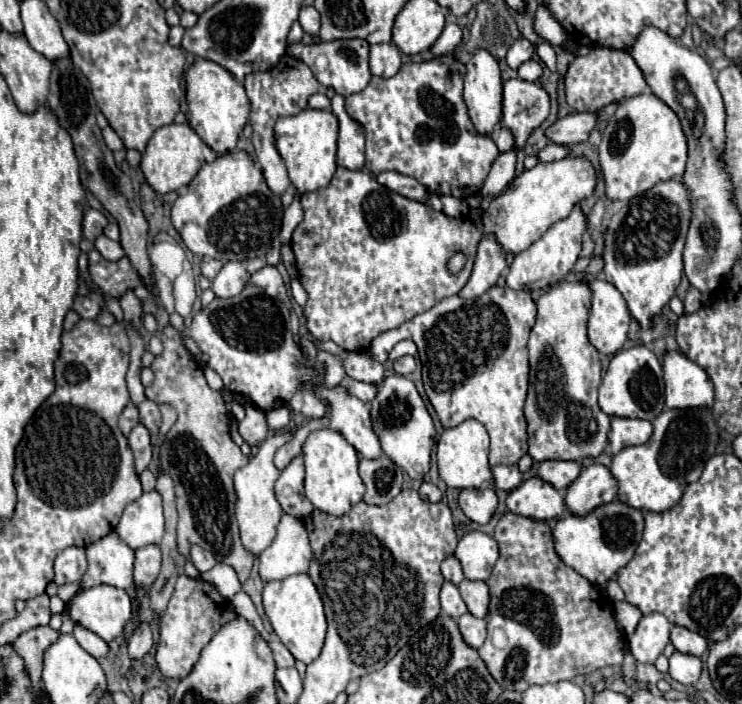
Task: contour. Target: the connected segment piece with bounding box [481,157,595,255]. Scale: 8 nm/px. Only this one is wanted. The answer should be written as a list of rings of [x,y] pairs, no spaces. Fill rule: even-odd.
[[[565,157],[559,163],[539,161],[533,169],[517,175],[503,195],[495,197],[483,213],[483,231],[487,231],[507,255],[517,255],[535,243],[555,221],[565,219],[573,205],[589,197],[595,189],[595,171],[587,159]]]

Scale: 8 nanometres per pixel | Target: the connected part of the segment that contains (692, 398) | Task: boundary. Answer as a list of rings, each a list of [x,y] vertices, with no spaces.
[[[665,353],[665,399],[671,409],[713,407],[713,383],[707,373],[683,353]]]

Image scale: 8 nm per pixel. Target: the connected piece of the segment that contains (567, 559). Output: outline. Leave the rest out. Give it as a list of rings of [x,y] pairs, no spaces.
[[[611,501],[597,507],[587,517],[563,515],[553,529],[553,539],[555,551],[561,561],[583,575],[587,581],[591,581],[591,585],[605,591],[605,583],[615,581],[619,569],[627,565],[627,561],[631,561],[631,557],[635,555],[635,549],[641,541],[641,531],[643,511],[633,509],[621,501]]]

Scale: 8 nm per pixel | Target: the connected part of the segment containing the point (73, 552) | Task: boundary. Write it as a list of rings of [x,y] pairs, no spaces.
[[[67,547],[61,555],[55,559],[55,583],[79,583],[85,575],[87,561],[85,561],[85,549],[83,547]]]

